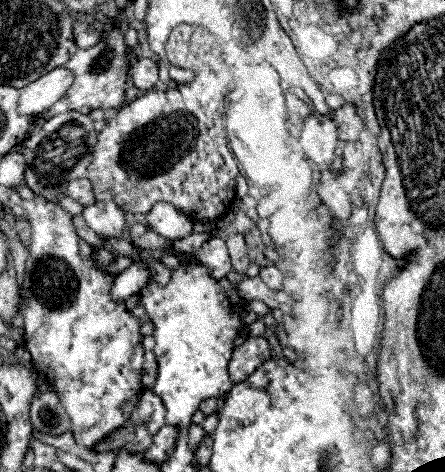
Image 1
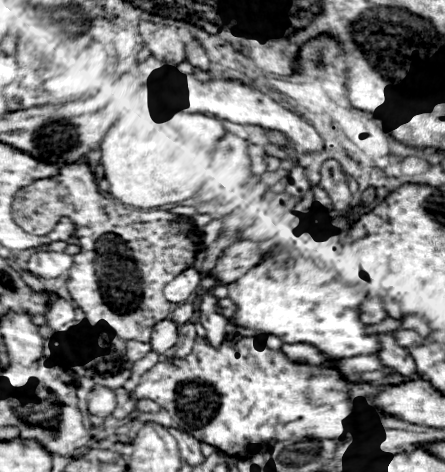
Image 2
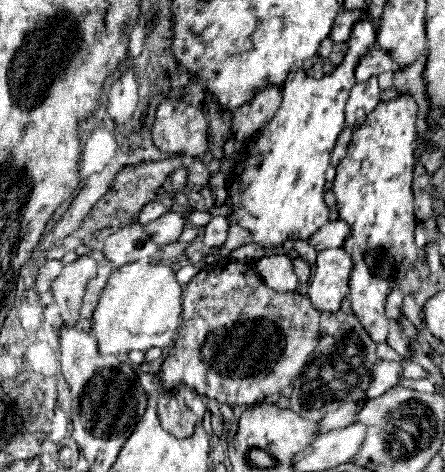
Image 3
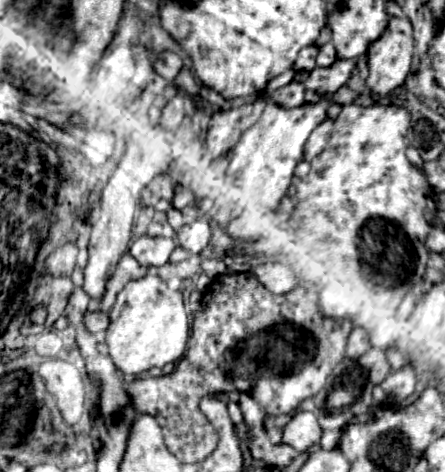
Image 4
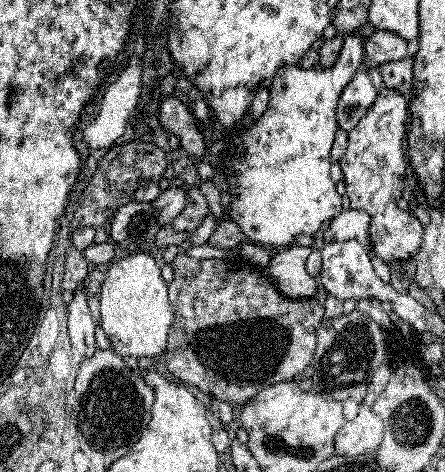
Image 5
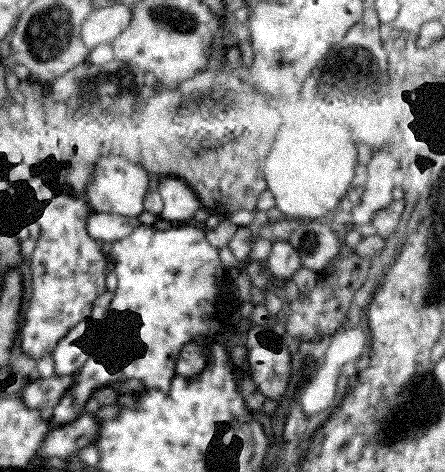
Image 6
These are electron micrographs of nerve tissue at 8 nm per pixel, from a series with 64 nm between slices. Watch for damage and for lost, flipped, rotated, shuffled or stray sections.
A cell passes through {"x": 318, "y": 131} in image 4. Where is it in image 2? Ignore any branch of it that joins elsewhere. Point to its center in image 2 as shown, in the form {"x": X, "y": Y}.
{"x": 300, "y": 353}

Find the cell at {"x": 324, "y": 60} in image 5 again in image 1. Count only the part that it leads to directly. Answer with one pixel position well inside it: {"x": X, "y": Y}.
{"x": 195, "y": 434}

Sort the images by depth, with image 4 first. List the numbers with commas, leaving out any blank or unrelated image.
4, 2, 1, 3, 6, 5

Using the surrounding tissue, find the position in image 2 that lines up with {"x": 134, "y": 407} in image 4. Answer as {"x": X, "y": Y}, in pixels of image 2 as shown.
{"x": 64, "y": 154}

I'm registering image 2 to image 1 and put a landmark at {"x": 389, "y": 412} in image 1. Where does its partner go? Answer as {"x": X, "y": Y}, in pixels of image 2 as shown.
{"x": 437, "y": 146}

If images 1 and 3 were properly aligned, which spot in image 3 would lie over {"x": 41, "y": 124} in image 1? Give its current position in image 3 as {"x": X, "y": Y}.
{"x": 337, "y": 417}

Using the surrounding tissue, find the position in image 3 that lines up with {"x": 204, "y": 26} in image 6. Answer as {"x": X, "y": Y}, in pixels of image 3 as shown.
{"x": 238, "y": 449}

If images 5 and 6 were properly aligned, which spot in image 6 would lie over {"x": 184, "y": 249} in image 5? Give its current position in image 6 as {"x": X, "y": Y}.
{"x": 253, "y": 221}

